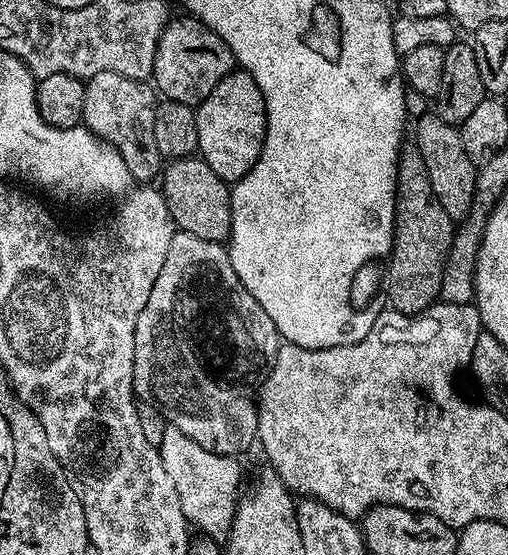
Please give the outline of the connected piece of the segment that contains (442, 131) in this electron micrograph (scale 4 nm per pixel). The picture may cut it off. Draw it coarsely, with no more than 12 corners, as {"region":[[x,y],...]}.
{"region":[[437,112],[416,118],[431,191],[460,223],[478,166],[460,128]]}

